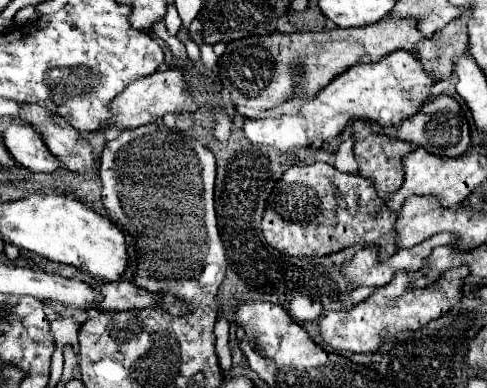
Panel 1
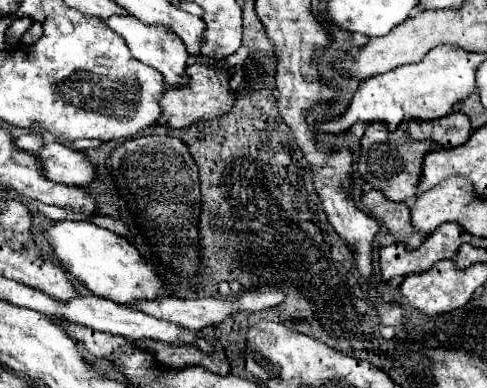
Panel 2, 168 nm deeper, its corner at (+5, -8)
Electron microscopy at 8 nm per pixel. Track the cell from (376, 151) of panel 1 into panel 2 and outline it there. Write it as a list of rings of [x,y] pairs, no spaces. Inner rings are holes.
[[[373,122],[361,138],[361,156],[357,170],[365,182],[369,182],[375,190],[381,190],[389,200],[407,202],[417,196],[423,156],[431,152],[431,148],[433,140],[413,140],[403,124],[395,132],[391,132],[385,124]]]

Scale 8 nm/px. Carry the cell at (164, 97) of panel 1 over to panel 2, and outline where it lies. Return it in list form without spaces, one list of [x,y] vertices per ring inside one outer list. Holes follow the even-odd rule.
[[[215,60],[207,62],[197,62],[193,66],[187,66],[189,74],[189,84],[185,88],[167,88],[163,98],[161,98],[161,124],[167,124],[169,128],[185,128],[191,126],[193,122],[199,120],[213,120],[219,118],[221,114],[229,112],[231,106],[235,104],[233,92],[229,88],[229,72],[227,68],[219,68]]]

